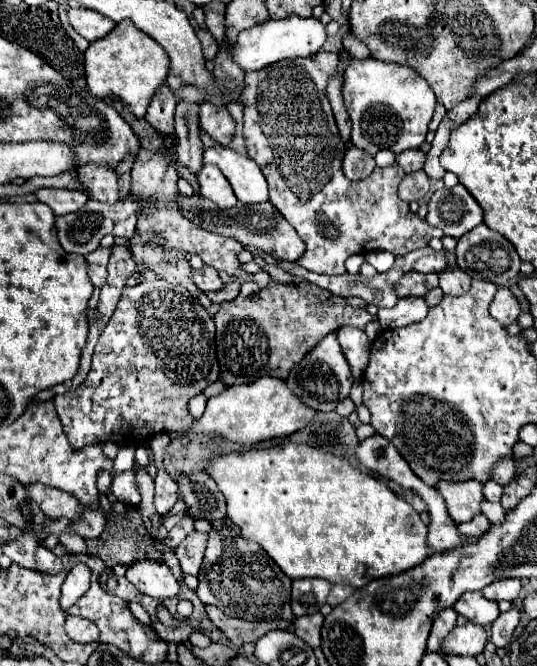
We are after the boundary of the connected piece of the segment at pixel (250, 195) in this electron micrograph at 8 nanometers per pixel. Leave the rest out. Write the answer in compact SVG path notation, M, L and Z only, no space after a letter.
M216 145L216 147L204 147L202 163L216 165L230 181L236 197L242 203L246 205L264 203L268 199L268 183L258 165L250 157L240 155L230 147Z

